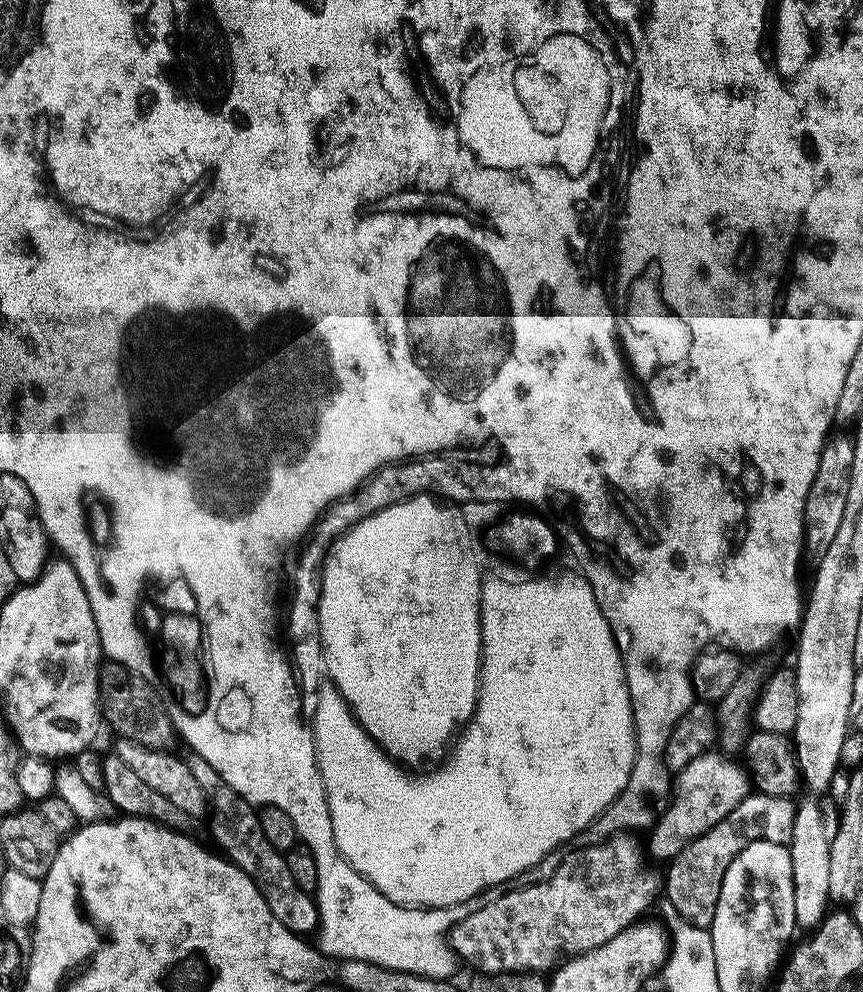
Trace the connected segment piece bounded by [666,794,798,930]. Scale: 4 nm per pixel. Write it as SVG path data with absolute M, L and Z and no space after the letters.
M751 794L739 802L734 810L722 818L712 829L687 841L679 854L670 860L666 872L666 900L674 906L682 920L701 930L711 929L714 910L718 910L718 894L722 894L722 878L730 870L730 862L746 850L755 840L765 839L768 832L768 816L772 816L770 838L776 844L791 845L796 825L797 805L787 796Z

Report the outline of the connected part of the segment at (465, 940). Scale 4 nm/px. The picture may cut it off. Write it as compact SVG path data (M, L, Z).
M617 834L607 840L589 843L588 848L584 848L581 852L572 852L556 869L552 872L552 877L548 881L540 880L537 884L528 884L525 888L516 888L513 892L504 892L501 896L493 898L489 904L484 904L477 910L473 916L463 917L460 923L460 948L464 948L464 952L474 952L478 956L478 948L484 948L484 952L488 952L488 956L502 957L502 964L508 970L531 970L534 973L543 973L544 968L551 969L553 966L559 965L565 958L579 956L581 952L589 952L598 946L602 946L606 942L610 942L610 938L614 938L622 930L626 930L632 924L637 923L641 919L640 916L652 904L652 899L662 892L662 876L655 872L652 868L644 868L645 853L640 853L640 844L632 836L624 836L628 834Z

